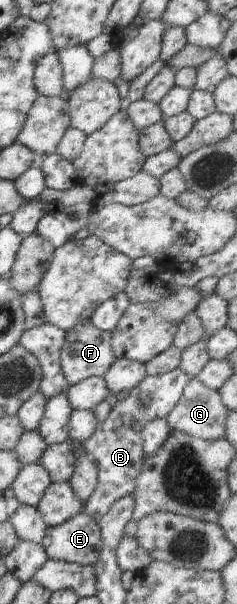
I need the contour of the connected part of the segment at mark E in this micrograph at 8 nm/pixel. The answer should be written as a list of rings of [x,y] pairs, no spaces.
[[[78,513],[62,525],[47,526],[41,544],[48,559],[93,566],[101,552],[100,526],[88,514]]]

